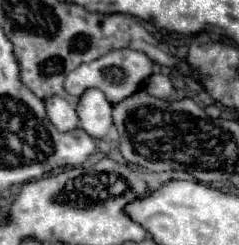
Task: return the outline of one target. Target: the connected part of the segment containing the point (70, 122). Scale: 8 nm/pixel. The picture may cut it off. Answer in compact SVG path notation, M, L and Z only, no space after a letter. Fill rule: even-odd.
M51 96L45 100L47 116L59 130L75 130L79 128L79 118L75 112L75 106L69 104L65 98Z

